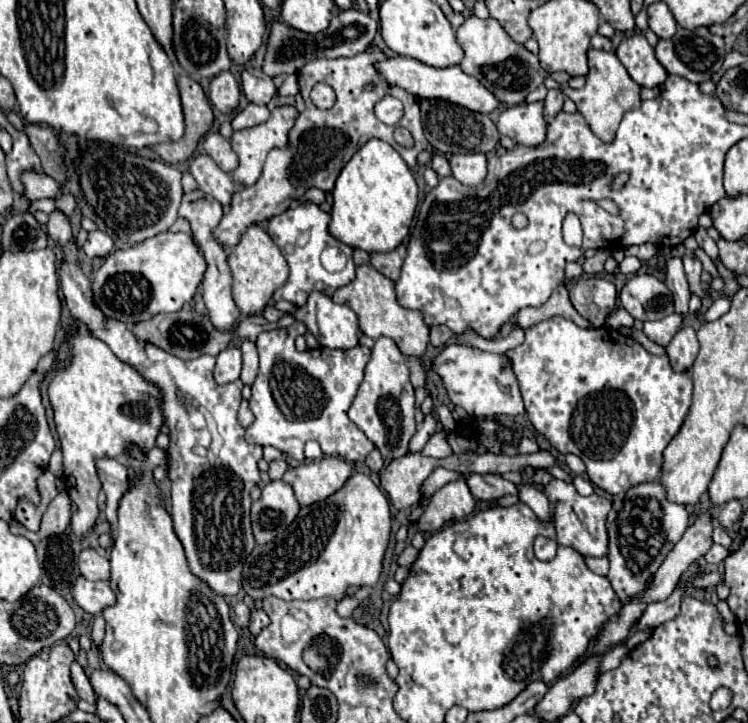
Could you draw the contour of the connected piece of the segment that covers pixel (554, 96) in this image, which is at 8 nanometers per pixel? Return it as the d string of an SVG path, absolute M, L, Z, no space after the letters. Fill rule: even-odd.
M551 89L547 93L547 97L545 97L545 109L543 109L543 115L545 115L547 121L553 119L563 109L563 99L565 97L563 97L563 93L559 89Z

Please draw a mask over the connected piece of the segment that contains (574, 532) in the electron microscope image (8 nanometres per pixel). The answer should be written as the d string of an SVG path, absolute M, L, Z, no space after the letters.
M535 469L535 473L529 479L533 485L543 487L545 497L549 499L549 503L555 509L555 529L557 529L557 539L551 543L538 543L538 537L535 538L533 549L535 555L539 559L551 559L555 553L555 545L569 545L575 551L579 551L581 555L589 555L589 557L603 557L605 549L607 549L607 537L605 537L605 521L607 521L607 513L611 509L611 501L599 495L589 495L583 497L575 491L573 485L555 479L551 473L543 471L543 469Z

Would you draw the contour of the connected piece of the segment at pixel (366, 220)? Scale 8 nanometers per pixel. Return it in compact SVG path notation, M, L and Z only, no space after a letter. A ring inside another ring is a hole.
M367 141L337 177L329 233L367 253L393 251L409 233L419 203L417 193L417 183L401 155L385 141Z

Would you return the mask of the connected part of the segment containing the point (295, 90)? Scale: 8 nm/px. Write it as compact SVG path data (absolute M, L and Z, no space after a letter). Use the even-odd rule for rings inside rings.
M296 74L286 77L281 87L278 89L277 96L295 96L299 93L299 84Z

